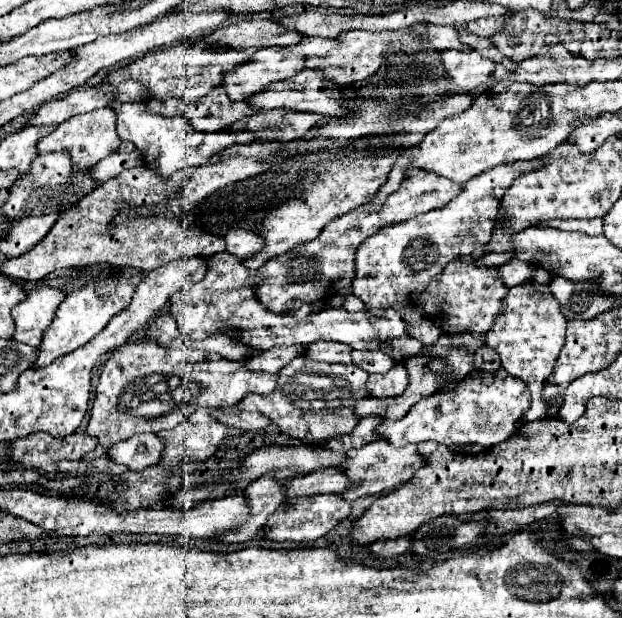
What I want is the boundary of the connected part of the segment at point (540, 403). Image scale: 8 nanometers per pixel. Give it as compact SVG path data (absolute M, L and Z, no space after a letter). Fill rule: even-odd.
M524 282L520 286L514 286L510 288L504 302L506 308L486 334L486 344L500 354L504 370L516 378L522 378L522 382L526 382L526 386L530 388L532 404L530 410L522 414L522 418L526 422L542 420L546 418L546 400L542 398L542 382L546 382L546 378L550 376L554 362L558 360L558 354L564 346L566 320L560 312L558 302L550 294L548 284Z

